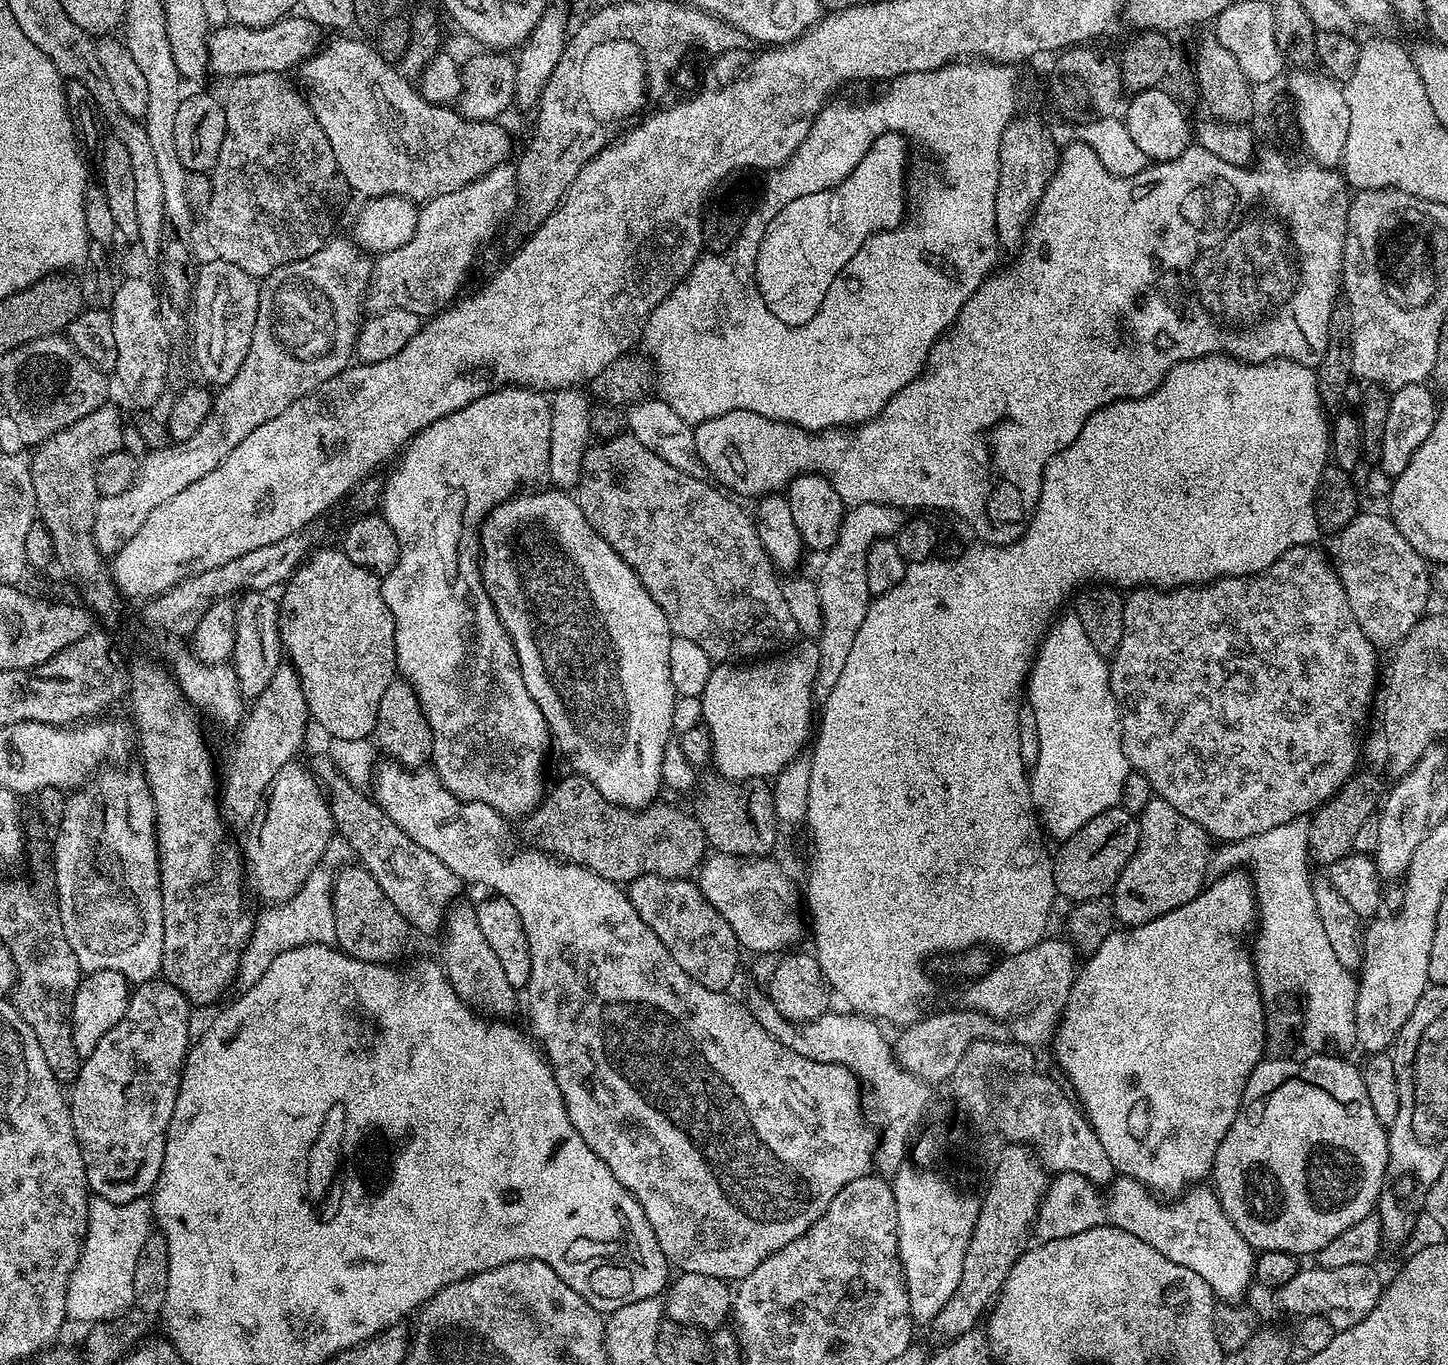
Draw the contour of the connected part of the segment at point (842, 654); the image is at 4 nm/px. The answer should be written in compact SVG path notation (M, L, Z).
M860 503L851 505L844 514L842 526L834 546L823 555L822 566L816 574L816 589L818 590L820 615L823 626L816 638L819 646L819 664L813 698L817 703L824 703L830 696L834 685L854 646L854 638L861 629L862 621L868 613L871 601L869 586L866 584L866 554L876 540L889 539L897 535L906 521L903 509L890 507L884 503Z

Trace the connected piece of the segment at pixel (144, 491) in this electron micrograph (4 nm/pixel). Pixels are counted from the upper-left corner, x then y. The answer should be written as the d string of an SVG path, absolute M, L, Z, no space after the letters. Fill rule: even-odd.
M329 239L323 248L301 260L290 262L269 276L263 277L260 297L256 300L256 321L252 324L252 341L244 352L244 361L238 364L234 378L226 382L215 393L212 401L212 412L198 426L198 430L190 439L183 442L172 442L162 448L151 449L148 457L140 460L140 471L136 481L122 494L117 496L100 496L96 501L96 517L92 533L96 539L96 549L101 554L115 554L134 534L138 534L138 526L146 522L150 510L154 506L162 506L174 494L186 490L198 478L206 478L210 470L214 470L250 434L250 430L258 430L262 422L270 422L286 406L290 406L306 393L320 388L322 382L334 378L349 367L354 356L356 334L361 323L360 307L366 304L368 286L372 283L374 260L364 249L356 247L351 239Z

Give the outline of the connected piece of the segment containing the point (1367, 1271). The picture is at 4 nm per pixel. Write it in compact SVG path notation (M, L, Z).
M1372 1264L1358 1266L1340 1266L1338 1268L1322 1268L1319 1266L1301 1267L1300 1271L1278 1290L1278 1304L1281 1309L1293 1312L1296 1318L1321 1316L1330 1322L1337 1332L1350 1326L1358 1326L1374 1310L1380 1300L1382 1280L1376 1277Z

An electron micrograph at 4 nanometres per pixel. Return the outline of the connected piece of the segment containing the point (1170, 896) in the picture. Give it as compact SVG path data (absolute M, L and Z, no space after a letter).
M1159 798L1152 799L1138 813L1138 819L1138 846L1110 893L1115 919L1124 926L1154 922L1154 918L1186 906L1205 887L1204 875L1210 872L1210 837L1198 822L1190 822L1186 814L1178 814L1170 802Z

